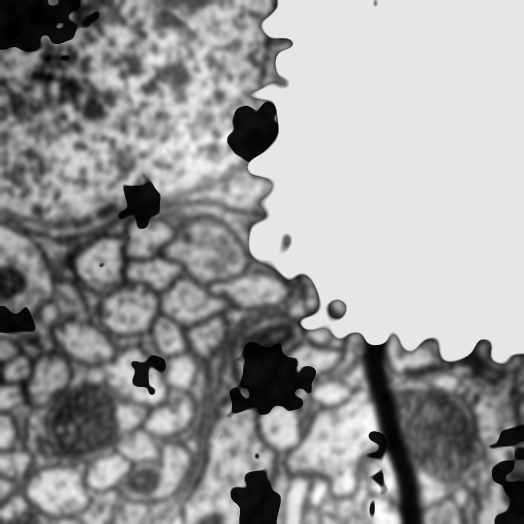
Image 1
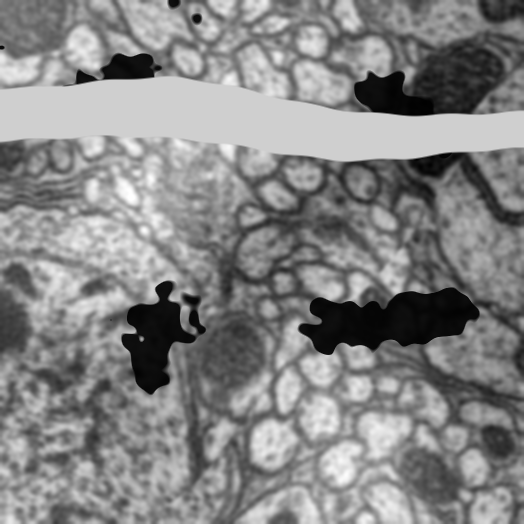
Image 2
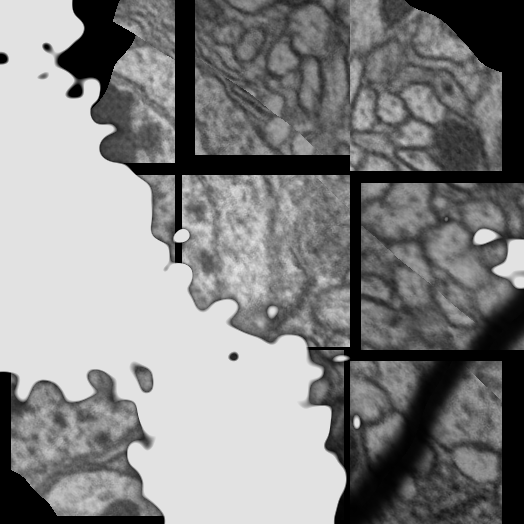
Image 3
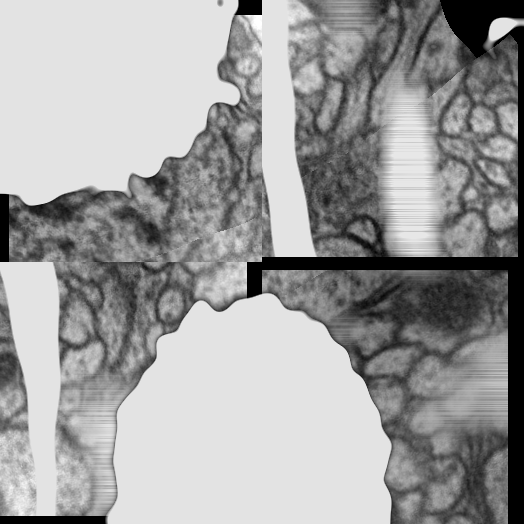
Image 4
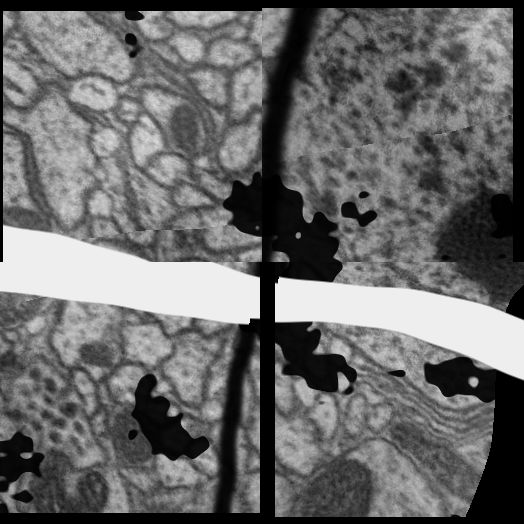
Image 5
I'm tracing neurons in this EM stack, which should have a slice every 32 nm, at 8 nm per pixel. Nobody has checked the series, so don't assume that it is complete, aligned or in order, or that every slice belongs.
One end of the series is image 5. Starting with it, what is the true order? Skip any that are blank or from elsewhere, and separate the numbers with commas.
5, 1, 3, 4, 2

